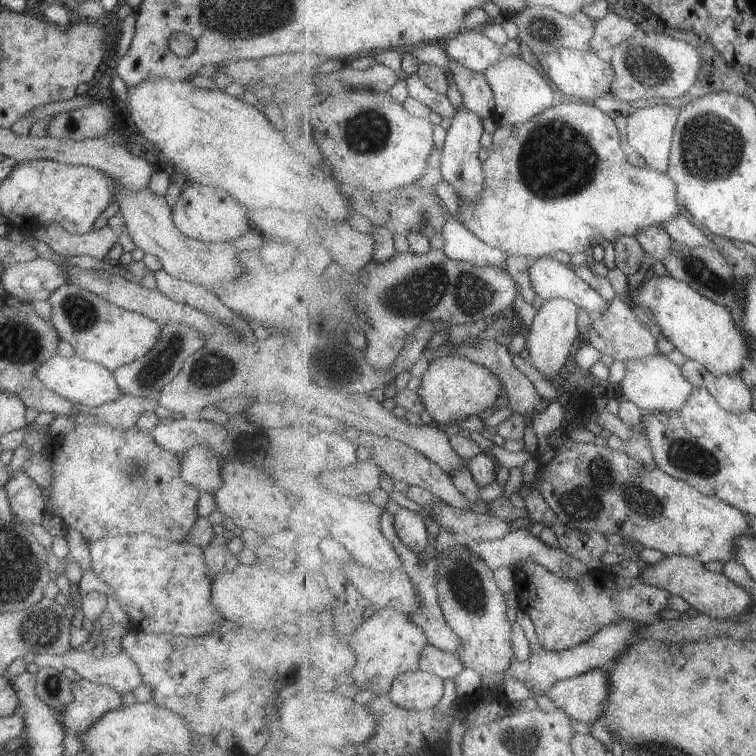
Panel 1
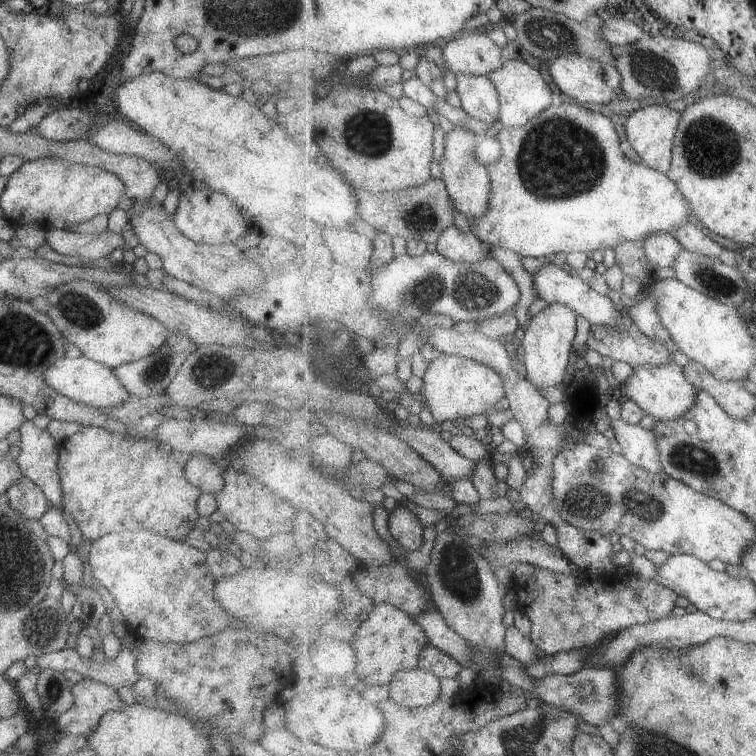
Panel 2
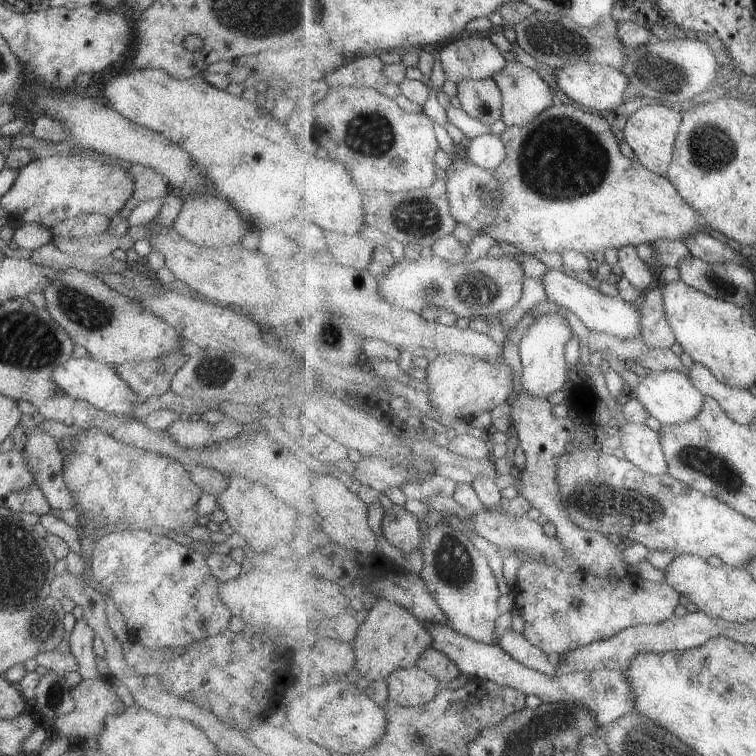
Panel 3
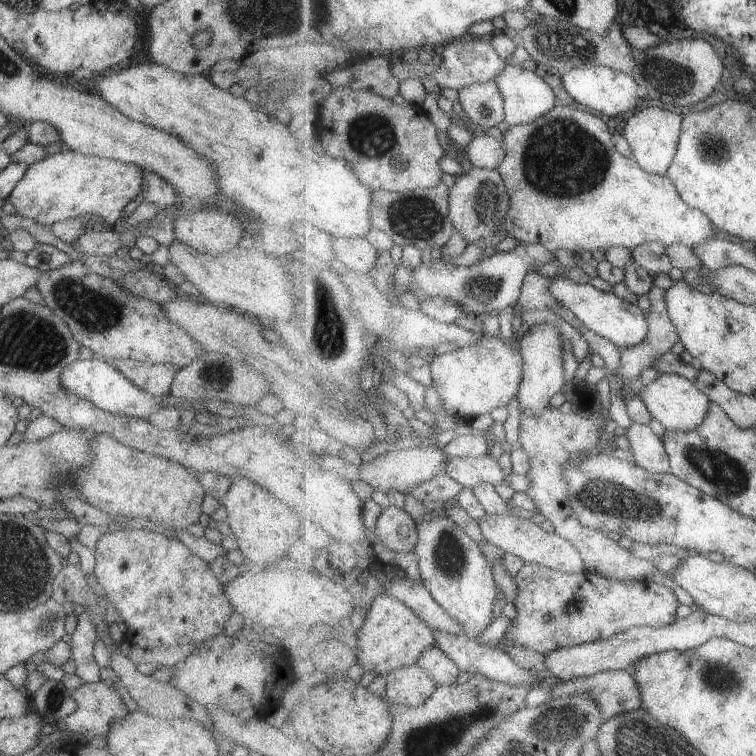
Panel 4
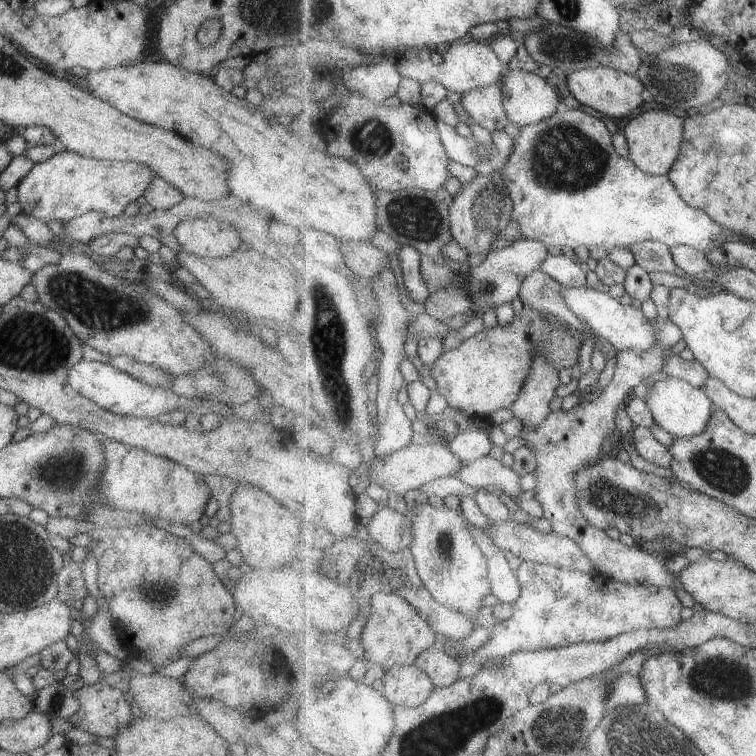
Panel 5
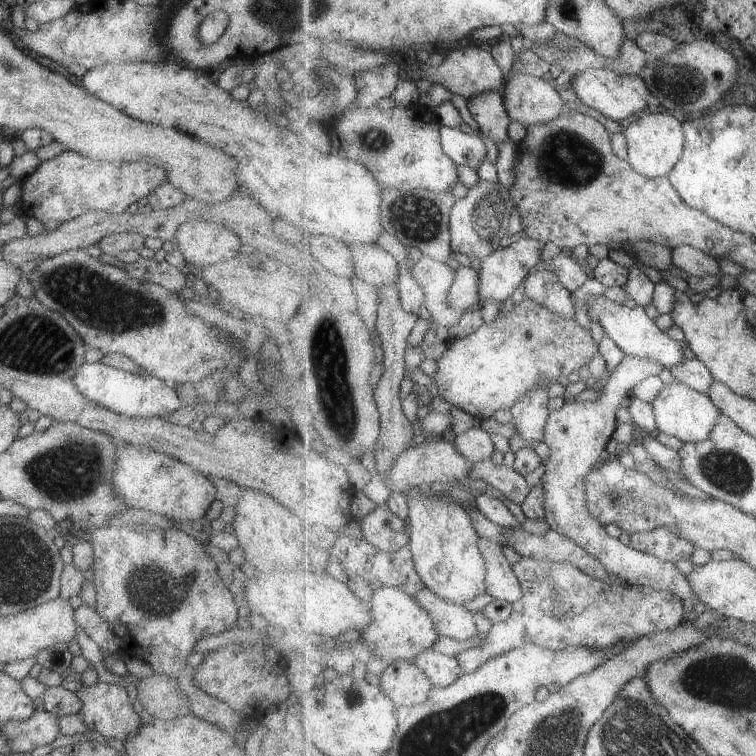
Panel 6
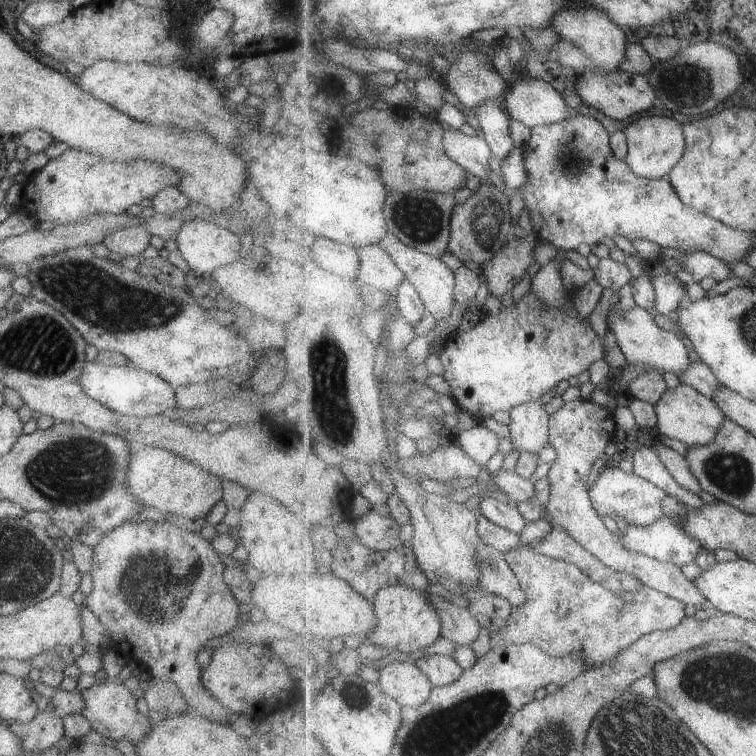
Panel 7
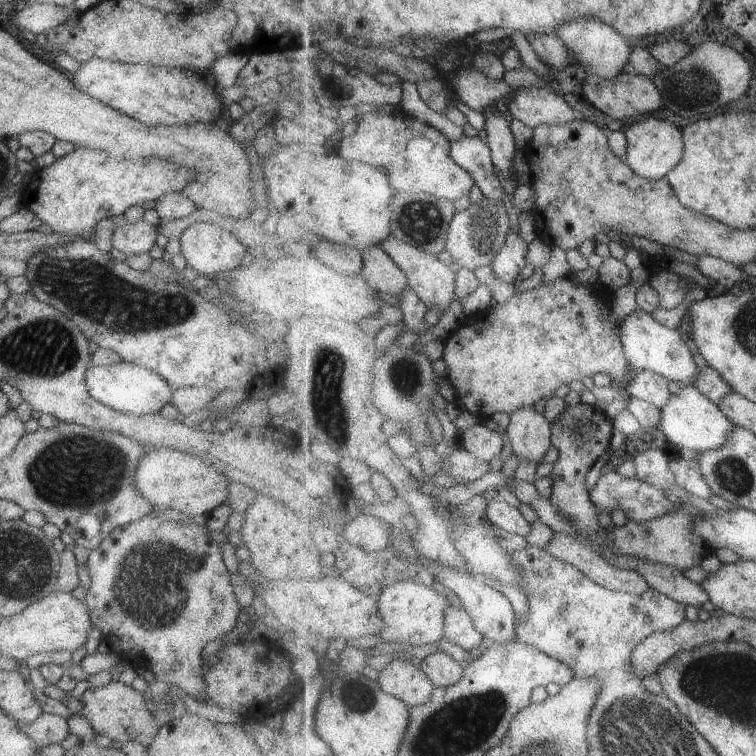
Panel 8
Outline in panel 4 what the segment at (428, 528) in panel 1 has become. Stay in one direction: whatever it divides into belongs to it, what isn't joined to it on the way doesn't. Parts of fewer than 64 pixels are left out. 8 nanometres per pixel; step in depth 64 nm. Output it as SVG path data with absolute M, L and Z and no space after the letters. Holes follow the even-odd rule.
M394 505L379 516L374 532L385 547L396 552L415 552L419 544L417 523L405 510Z

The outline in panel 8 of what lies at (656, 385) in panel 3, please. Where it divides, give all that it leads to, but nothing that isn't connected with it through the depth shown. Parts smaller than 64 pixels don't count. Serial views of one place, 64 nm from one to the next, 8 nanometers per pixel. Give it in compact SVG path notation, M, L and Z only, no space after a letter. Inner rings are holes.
M693 385L682 386L677 393L671 394L669 402L660 409L661 423L658 428L667 437L669 445L695 450L697 453L723 446L736 426L718 404Z

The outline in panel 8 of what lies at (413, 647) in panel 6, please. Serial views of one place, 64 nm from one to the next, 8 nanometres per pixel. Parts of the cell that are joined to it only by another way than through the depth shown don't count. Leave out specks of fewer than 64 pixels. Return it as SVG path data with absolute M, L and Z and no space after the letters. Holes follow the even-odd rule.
M405 578L386 586L379 595L379 614L385 620L385 629L379 632L385 642L409 644L409 646L427 646L444 639L445 610L451 606L447 594Z

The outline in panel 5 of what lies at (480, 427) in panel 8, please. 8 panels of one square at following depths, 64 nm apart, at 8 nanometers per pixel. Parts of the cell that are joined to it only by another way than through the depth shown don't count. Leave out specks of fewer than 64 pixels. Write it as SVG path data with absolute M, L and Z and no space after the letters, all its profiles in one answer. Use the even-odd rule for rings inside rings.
M464 430L448 442L449 448L464 463L473 462L492 452L494 444L489 440L488 433L486 430Z

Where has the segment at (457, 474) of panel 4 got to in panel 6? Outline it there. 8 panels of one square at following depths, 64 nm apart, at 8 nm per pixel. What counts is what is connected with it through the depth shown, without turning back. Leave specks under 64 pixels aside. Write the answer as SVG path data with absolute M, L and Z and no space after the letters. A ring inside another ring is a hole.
M492 458L475 463L471 474L466 478L482 480L489 487L498 489L508 500L523 504L531 492L531 484L517 470L505 465L495 464Z

